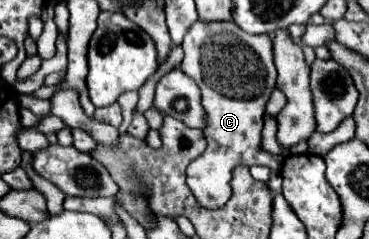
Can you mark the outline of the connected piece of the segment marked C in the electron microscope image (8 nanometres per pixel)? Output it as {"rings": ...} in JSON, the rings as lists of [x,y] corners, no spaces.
{"rings":[[[198,20],[188,28],[182,50],[184,50],[184,60],[180,68],[198,84],[202,92],[200,102],[206,112],[204,136],[208,140],[206,152],[200,158],[192,160],[188,166],[188,186],[204,208],[220,208],[228,202],[232,194],[230,178],[232,178],[232,168],[236,164],[244,164],[244,166],[258,164],[258,166],[268,166],[270,170],[278,170],[284,162],[282,156],[266,154],[260,148],[266,102],[272,90],[276,88],[276,68],[272,62],[272,38],[270,34],[248,34],[234,20],[226,20],[226,22],[200,22]]]}

